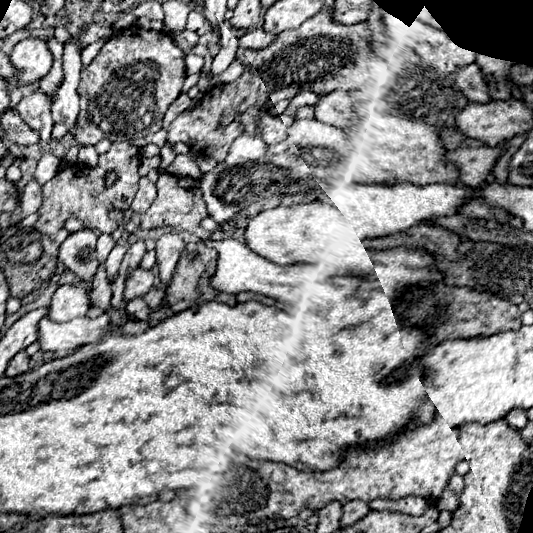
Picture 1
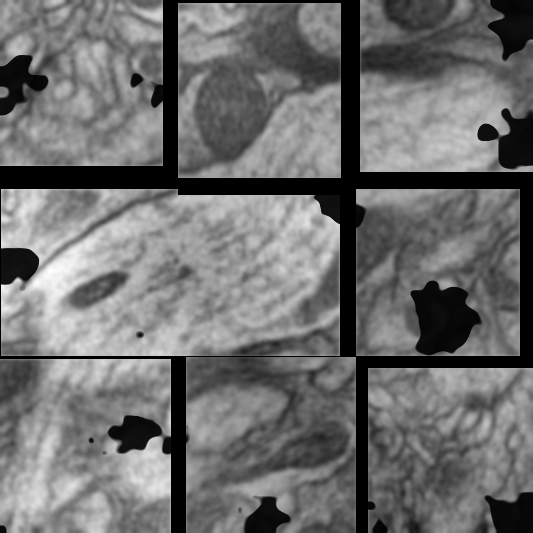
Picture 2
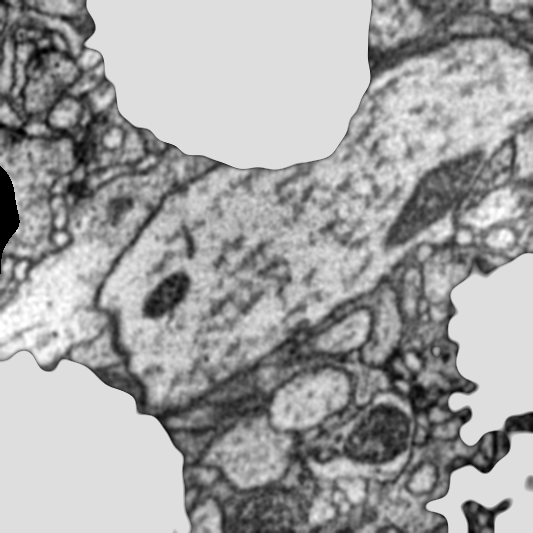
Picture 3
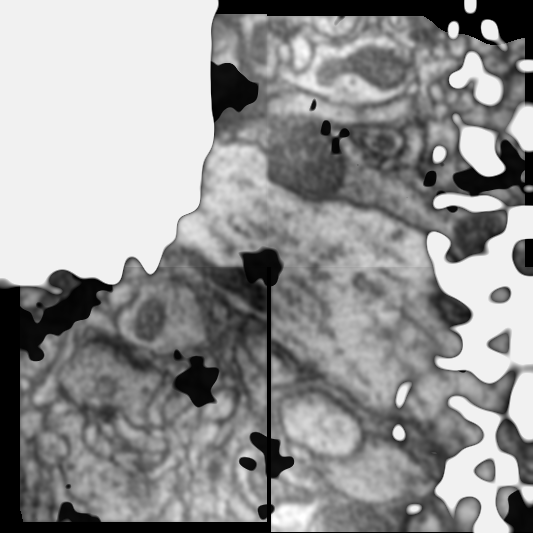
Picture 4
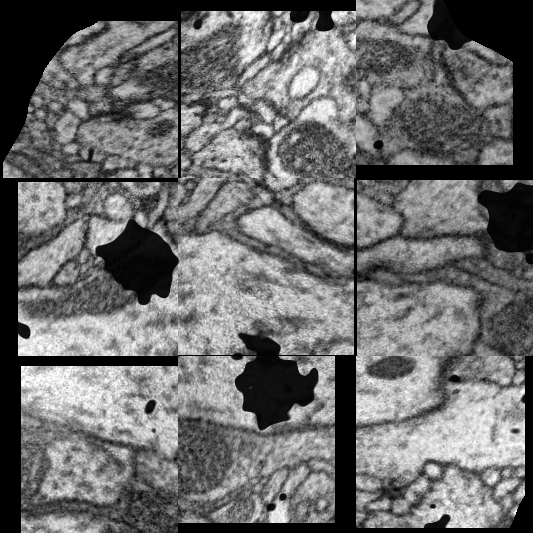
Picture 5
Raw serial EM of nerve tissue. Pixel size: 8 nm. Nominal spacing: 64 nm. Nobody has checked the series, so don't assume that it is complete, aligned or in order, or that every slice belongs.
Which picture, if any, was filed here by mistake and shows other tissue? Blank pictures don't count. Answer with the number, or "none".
none

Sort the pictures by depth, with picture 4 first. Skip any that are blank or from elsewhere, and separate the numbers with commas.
4, 2, 3, 5, 1

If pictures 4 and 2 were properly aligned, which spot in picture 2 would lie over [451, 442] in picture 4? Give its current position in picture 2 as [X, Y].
[82, 408]

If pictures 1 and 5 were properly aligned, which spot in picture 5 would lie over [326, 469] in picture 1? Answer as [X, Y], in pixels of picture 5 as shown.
[284, 430]

